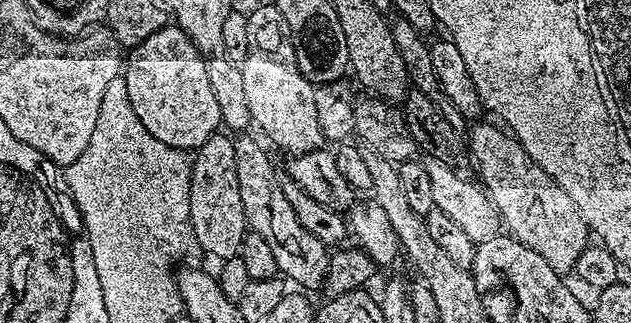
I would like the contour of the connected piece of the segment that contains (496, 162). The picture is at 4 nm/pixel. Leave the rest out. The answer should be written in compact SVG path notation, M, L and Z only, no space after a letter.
M481 122L470 132L469 138L467 134L472 157L473 154L477 157L477 166L481 169L483 189L501 213L504 229L517 241L527 244L527 248L539 252L539 256L543 256L543 260L547 260L558 274L568 275L568 270L570 273L576 267L586 246L590 245L589 226L575 200L559 188L559 184L541 169L538 162L531 160L516 137L498 126Z

